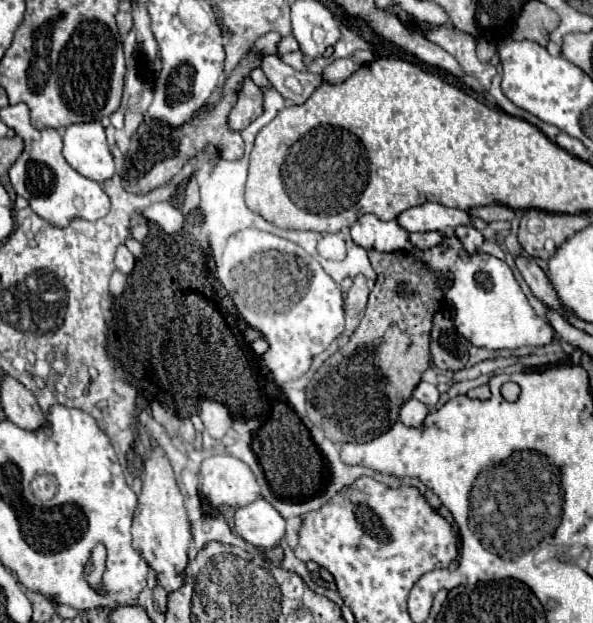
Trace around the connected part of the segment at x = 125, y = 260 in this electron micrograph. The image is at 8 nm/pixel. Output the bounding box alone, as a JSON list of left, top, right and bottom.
[115,244,135,274]

